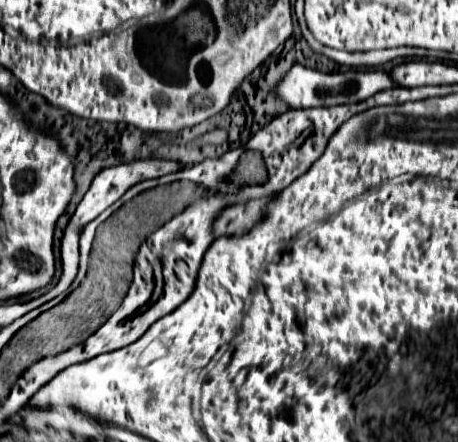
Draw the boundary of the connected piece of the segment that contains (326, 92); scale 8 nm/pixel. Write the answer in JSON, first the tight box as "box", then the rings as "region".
{"box":[275,64,397,108],"region":[[[297,64],[279,82],[275,92],[291,108],[315,108],[315,106],[335,106],[335,104],[357,104],[381,90],[391,90],[391,88],[397,88],[397,82],[387,72],[381,72],[381,70],[373,70],[373,72],[349,70],[341,74],[325,74],[325,72],[311,70]]]}

